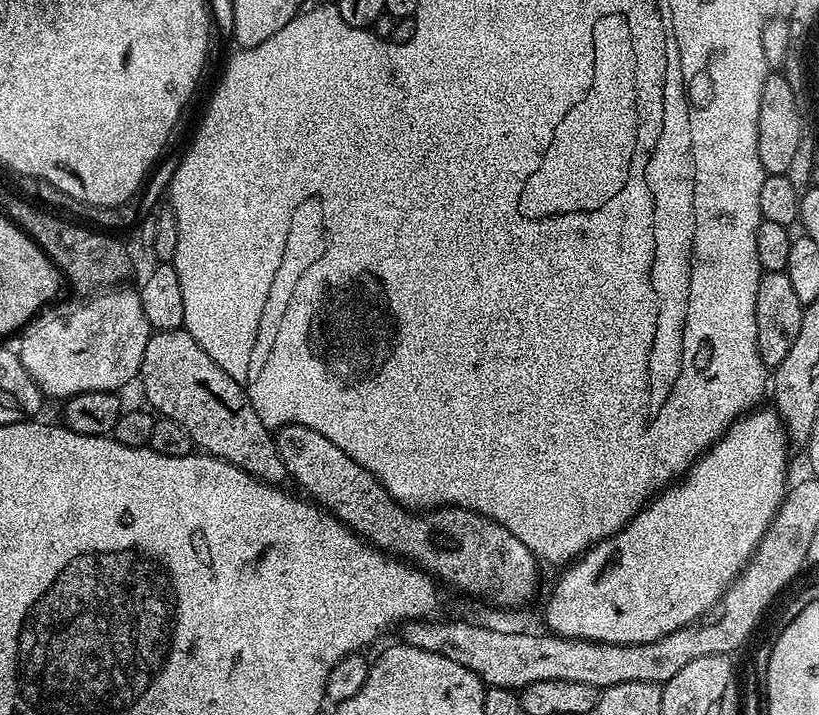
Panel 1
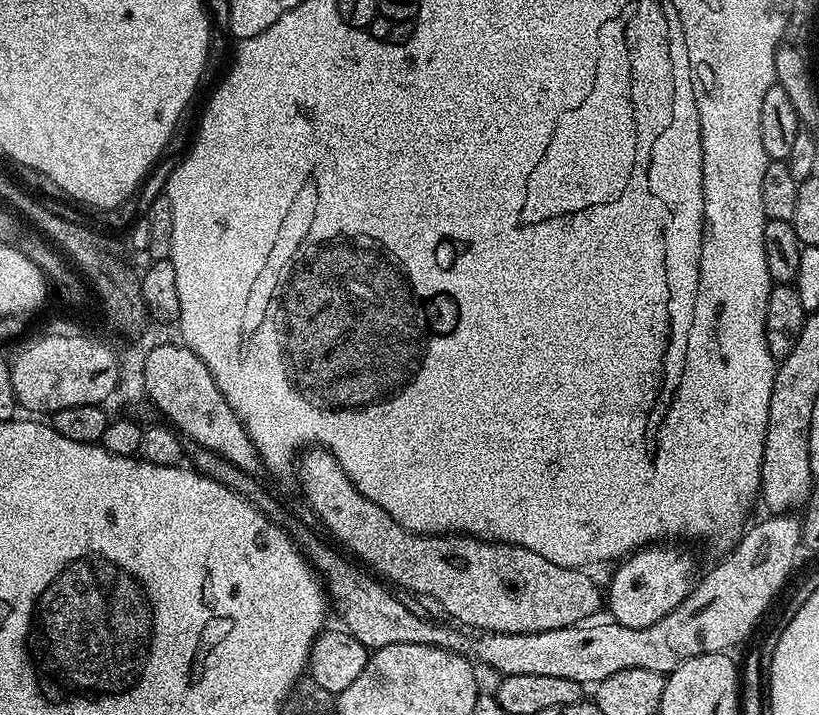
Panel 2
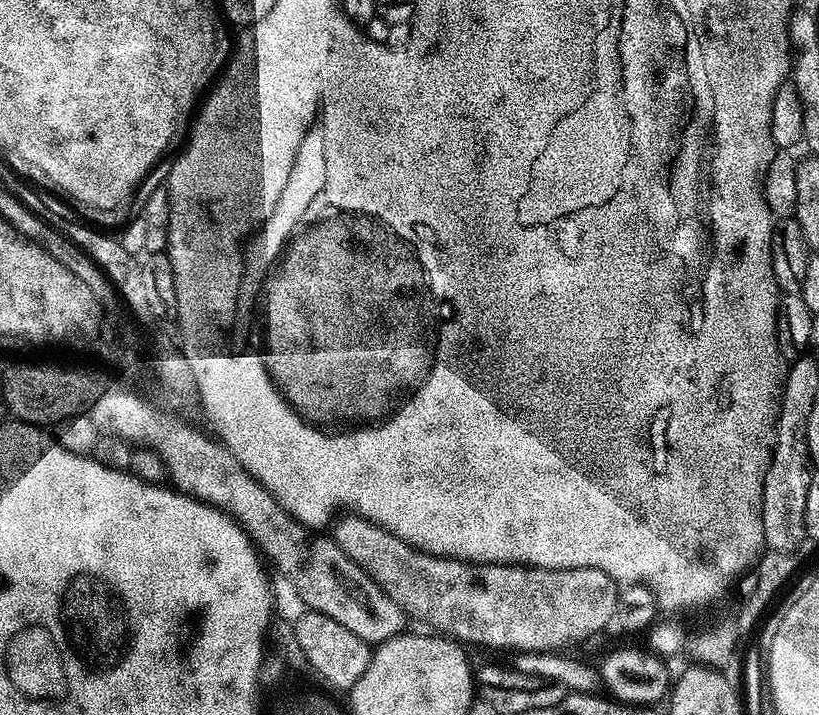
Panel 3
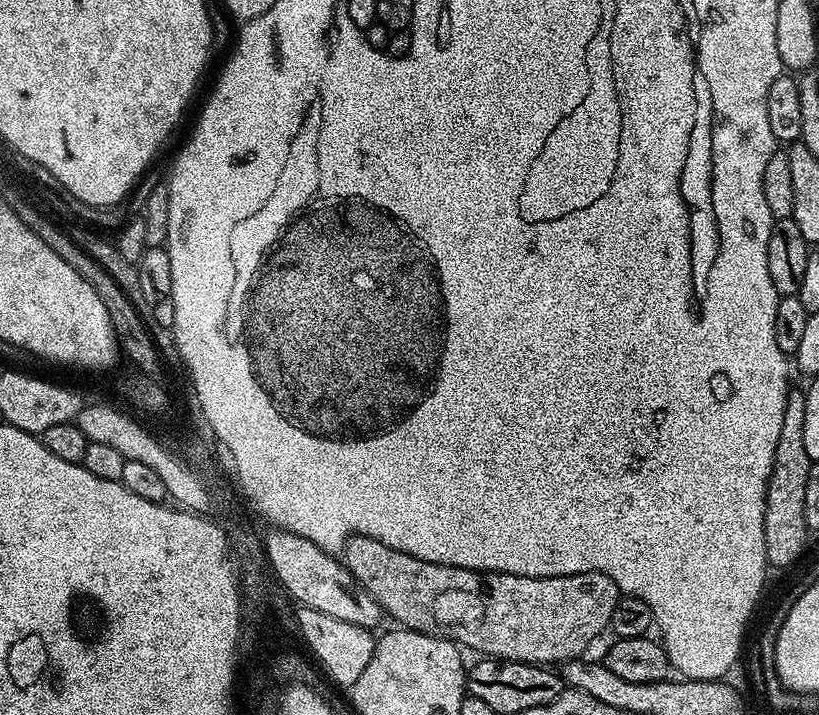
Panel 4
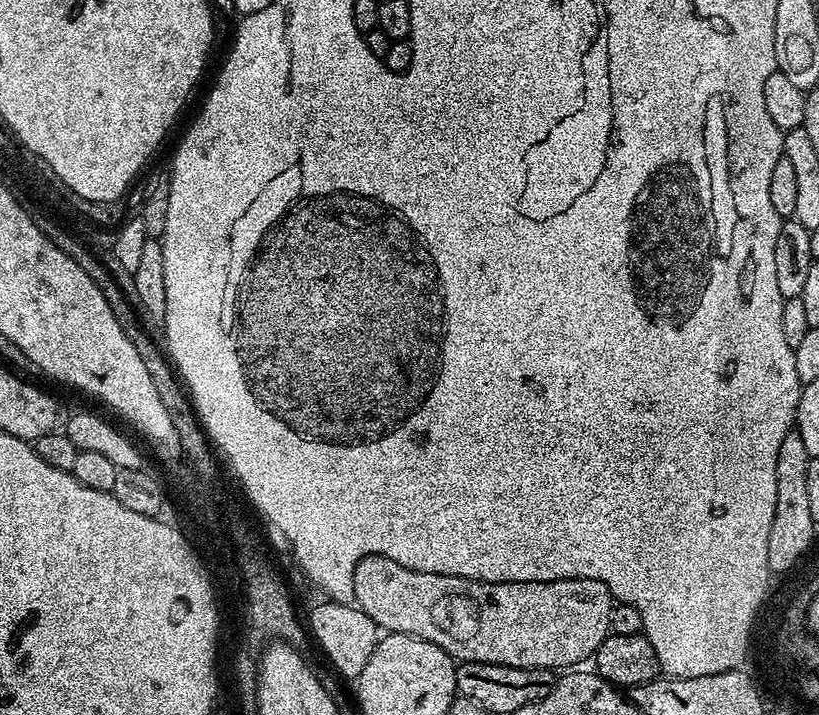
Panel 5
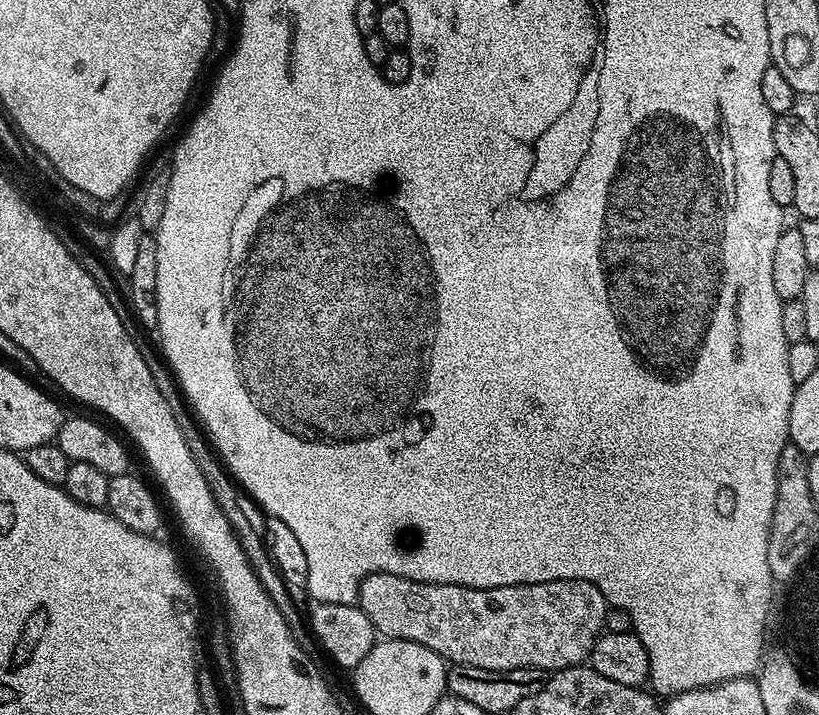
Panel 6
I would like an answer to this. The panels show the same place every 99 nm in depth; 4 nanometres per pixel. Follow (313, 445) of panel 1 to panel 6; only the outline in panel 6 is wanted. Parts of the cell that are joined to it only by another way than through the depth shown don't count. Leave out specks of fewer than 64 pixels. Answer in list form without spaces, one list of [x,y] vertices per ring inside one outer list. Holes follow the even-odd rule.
[[[375,572],[365,576],[360,583],[358,606],[366,614],[366,618],[370,618],[370,622],[376,627],[377,633],[381,637],[390,640],[418,642],[422,646],[434,650],[449,665],[465,664],[466,666],[478,666],[482,670],[541,668],[545,674],[561,672],[564,668],[575,668],[583,665],[591,657],[592,647],[596,645],[597,638],[604,632],[604,619],[610,607],[608,601],[598,590],[598,586],[585,580],[555,580],[554,582],[519,584],[518,586],[502,586],[501,588],[467,588],[453,584],[423,584],[422,582],[414,582],[410,578],[402,578],[398,574],[386,574],[385,572]]]

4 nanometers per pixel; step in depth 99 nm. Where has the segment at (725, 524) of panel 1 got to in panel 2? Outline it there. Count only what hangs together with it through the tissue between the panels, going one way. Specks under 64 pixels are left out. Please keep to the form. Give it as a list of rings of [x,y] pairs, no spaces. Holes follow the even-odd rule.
[[[676,546],[641,548],[633,552],[632,555],[624,557],[623,560],[615,565],[616,573],[613,574],[608,588],[606,584],[606,608],[612,611],[611,619],[615,623],[627,628],[654,626],[654,622],[666,618],[666,614],[670,614],[670,610],[677,608],[691,594],[694,587],[692,560],[682,549],[672,547]]]

